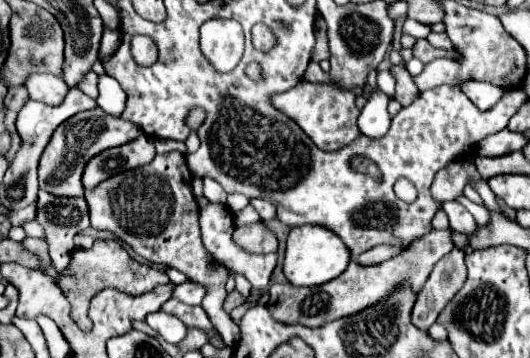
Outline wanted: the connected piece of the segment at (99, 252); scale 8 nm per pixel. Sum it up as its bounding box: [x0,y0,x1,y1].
[21,238,171,332]

